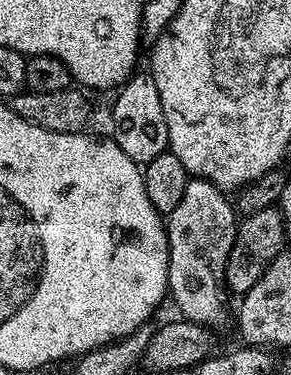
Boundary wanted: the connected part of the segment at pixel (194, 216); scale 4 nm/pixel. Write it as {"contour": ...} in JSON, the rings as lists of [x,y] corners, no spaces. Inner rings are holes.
{"contour":[[[190,177],[184,197],[165,220],[170,246],[168,261],[168,295],[179,307],[181,318],[199,323],[201,327],[217,329],[226,319],[226,262],[234,244],[239,220],[234,219],[236,207],[227,192],[207,179]]]}

